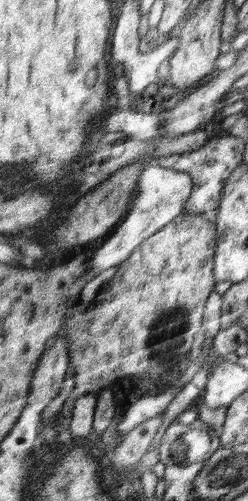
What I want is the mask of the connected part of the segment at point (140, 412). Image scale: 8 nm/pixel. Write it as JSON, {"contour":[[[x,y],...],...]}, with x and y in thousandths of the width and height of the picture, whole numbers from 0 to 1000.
{"contour":[[[698,766],[681,772],[677,784],[621,782],[609,788],[581,788],[560,794],[508,820],[496,840],[472,848],[476,864],[500,868],[577,840],[649,826],[722,778],[726,772]]]}

